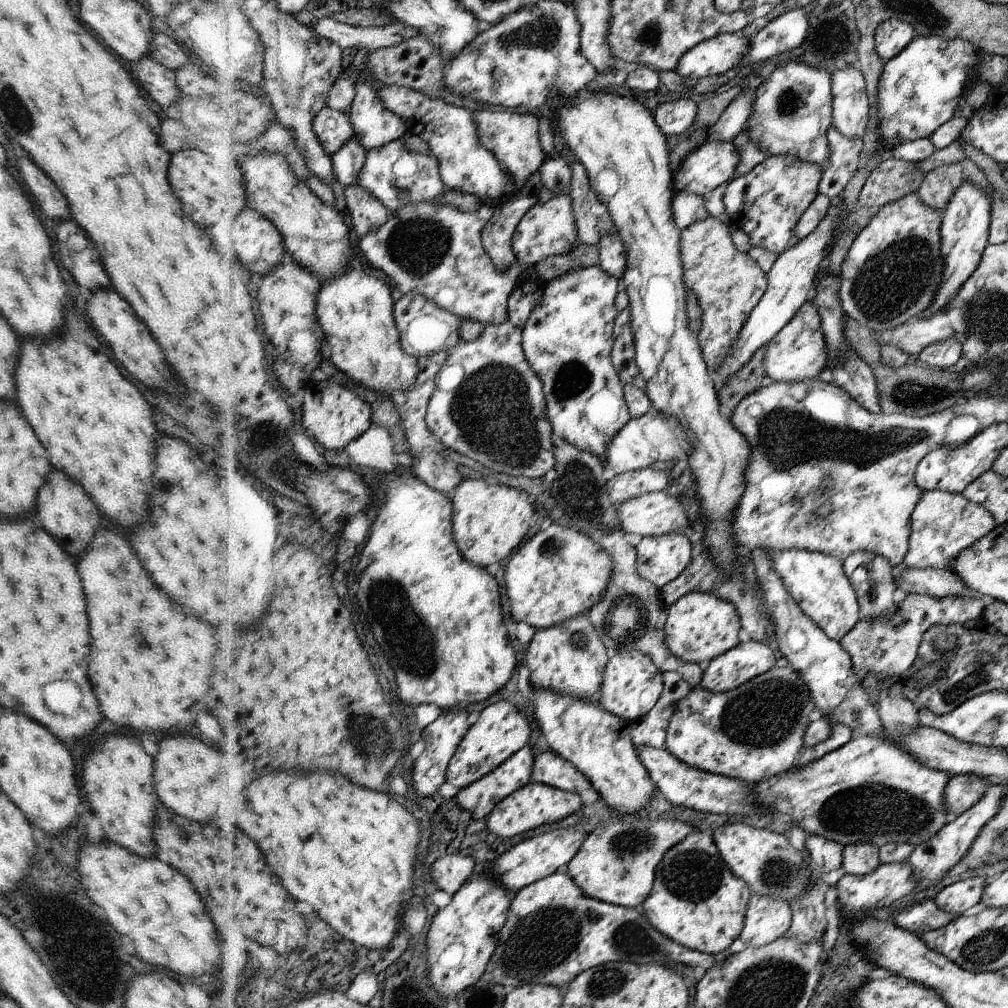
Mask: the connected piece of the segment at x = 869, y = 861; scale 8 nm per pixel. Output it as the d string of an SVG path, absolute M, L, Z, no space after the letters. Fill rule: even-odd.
M852 843L843 847L842 870L864 876L880 865L879 846L870 843Z

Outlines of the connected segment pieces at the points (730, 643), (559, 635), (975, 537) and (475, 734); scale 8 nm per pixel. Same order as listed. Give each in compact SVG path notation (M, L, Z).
M717 592L685 594L667 608L664 623L665 643L669 651L679 659L699 665L710 664L716 657L727 653L739 644L740 618L732 602L718 598Z
M582 613L559 625L536 630L529 643L524 663L530 670L530 686L591 700L592 695L602 688L603 674L610 656L612 652L604 646L603 639L589 615Z
M947 491L924 492L922 501L911 514L911 538L903 566L911 569L937 568L951 570L964 550L986 536L996 526L991 511L973 503L962 493Z
M497 702L483 708L452 759L451 768L448 771L448 782L458 786L460 790L467 789L479 778L491 773L528 745L530 731L530 725L524 713L511 706L509 702Z

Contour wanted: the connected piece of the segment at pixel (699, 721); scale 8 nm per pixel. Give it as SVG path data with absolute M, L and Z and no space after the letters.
M780 662L759 677L725 693L694 688L685 699L677 702L667 726L664 747L691 767L754 785L794 768L803 750L804 734L810 724L808 716L815 709L802 676L787 663Z

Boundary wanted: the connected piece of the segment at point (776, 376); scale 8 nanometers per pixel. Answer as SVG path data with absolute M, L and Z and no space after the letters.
M806 301L790 322L768 342L763 367L769 381L803 381L818 379L828 366L828 346L823 335L822 320L815 304Z

